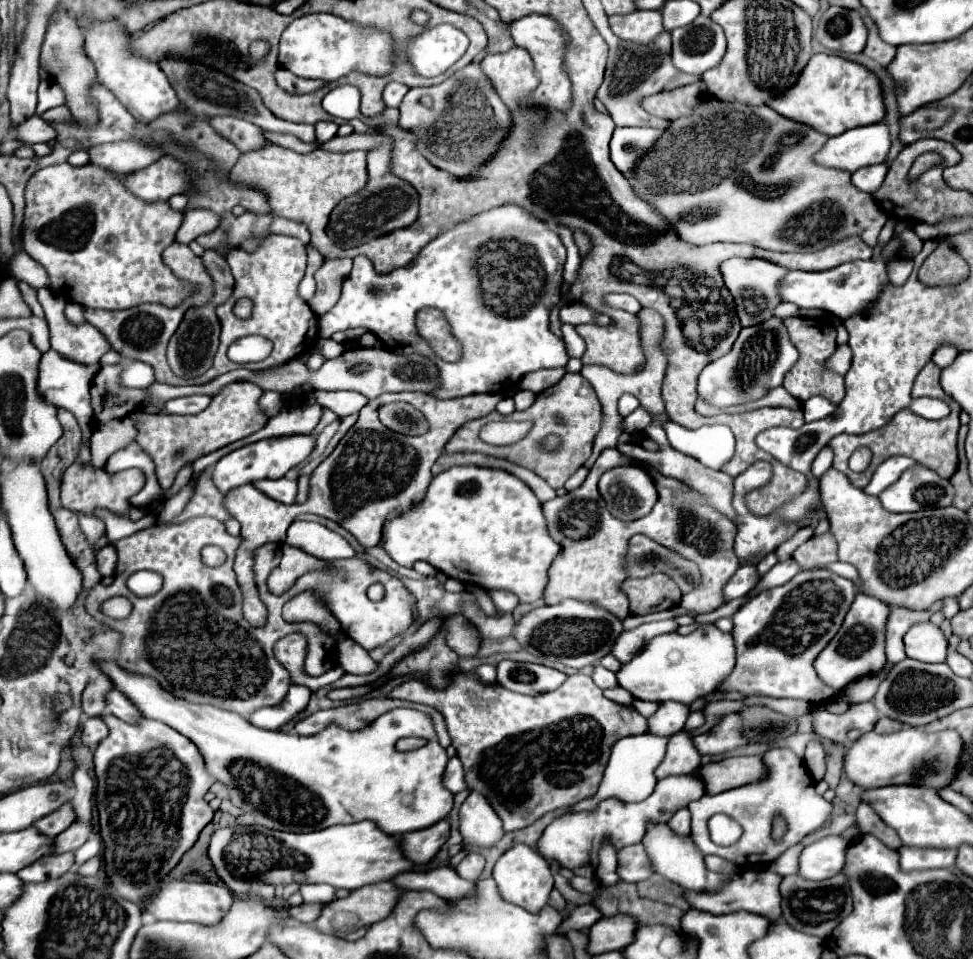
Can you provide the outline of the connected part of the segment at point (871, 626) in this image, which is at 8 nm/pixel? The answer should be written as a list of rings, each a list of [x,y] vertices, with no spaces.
[[[857,594],[855,602],[845,616],[845,622],[829,646],[817,656],[815,670],[819,678],[841,692],[853,680],[859,680],[869,674],[877,674],[885,666],[885,624],[889,618],[889,606],[873,596]]]

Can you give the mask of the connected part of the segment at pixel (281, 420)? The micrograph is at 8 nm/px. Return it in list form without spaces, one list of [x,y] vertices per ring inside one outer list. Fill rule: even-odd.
[[[303,404],[303,406],[283,406],[281,412],[273,418],[269,418],[269,422],[265,424],[265,428],[261,428],[259,432],[237,440],[235,446],[241,448],[245,444],[253,444],[257,440],[263,438],[275,438],[275,436],[289,436],[289,434],[309,434],[317,422],[319,422],[319,414],[321,414],[321,406],[319,404]]]

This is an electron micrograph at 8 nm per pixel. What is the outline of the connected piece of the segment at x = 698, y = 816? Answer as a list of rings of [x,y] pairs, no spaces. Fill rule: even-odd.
[[[789,748],[767,750],[761,756],[761,760],[767,768],[767,774],[763,780],[745,784],[745,786],[739,786],[733,790],[725,790],[715,796],[701,796],[699,800],[695,800],[687,806],[691,812],[693,840],[701,848],[703,854],[721,856],[729,862],[735,862],[741,868],[769,864],[769,862],[777,860],[787,848],[791,848],[793,844],[799,844],[807,834],[819,830],[821,826],[825,826],[831,820],[833,804],[815,792],[815,778],[809,774],[803,760],[799,760]],[[713,814],[727,814],[741,824],[743,836],[735,846],[723,848],[723,846],[717,846],[711,842],[707,822]],[[775,814],[781,814],[789,824],[789,830],[781,842],[775,842],[771,838],[771,824],[773,824]]]

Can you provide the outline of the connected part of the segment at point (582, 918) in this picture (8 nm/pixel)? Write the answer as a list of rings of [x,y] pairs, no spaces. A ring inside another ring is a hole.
[[[583,904],[573,908],[573,912],[569,914],[567,920],[563,920],[561,930],[565,928],[575,928],[575,930],[583,930],[583,928],[591,928],[599,918],[601,918],[601,910],[597,910],[593,904]]]

